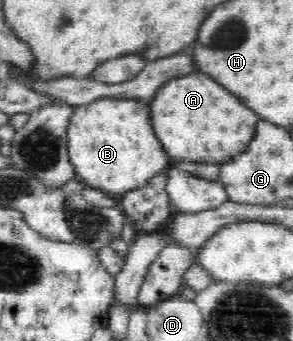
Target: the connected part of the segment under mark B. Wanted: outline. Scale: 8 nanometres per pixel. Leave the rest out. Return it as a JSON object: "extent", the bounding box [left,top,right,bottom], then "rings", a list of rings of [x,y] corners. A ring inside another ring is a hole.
{"extent":[67,96,172,197],"rings":[[[109,96],[99,98],[86,105],[75,106],[67,130],[67,148],[76,172],[75,176],[93,189],[101,189],[114,197],[118,197],[143,186],[150,178],[164,174],[172,165],[172,162],[167,160],[167,154],[165,154],[161,142],[157,140],[153,126],[151,126],[151,120],[150,103],[133,98]]]}

